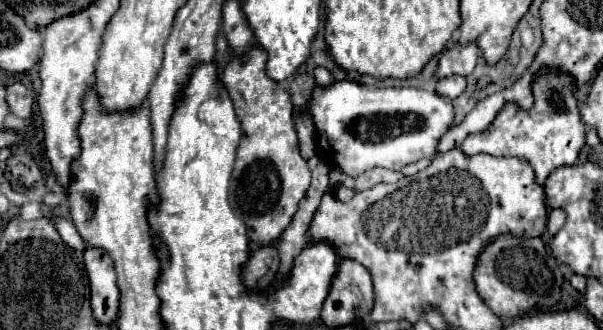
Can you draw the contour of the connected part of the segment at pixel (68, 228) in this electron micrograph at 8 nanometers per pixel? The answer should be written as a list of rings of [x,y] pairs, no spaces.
[[[58,220],[58,222],[56,222],[56,230],[58,230],[58,234],[62,236],[62,240],[64,240],[70,248],[74,248],[74,250],[78,250],[78,252],[84,252],[84,250],[86,250],[86,242],[84,242],[84,240],[80,238],[80,234],[76,232],[72,220]]]

